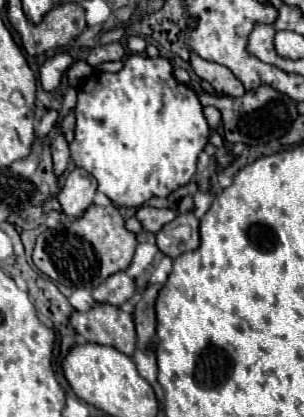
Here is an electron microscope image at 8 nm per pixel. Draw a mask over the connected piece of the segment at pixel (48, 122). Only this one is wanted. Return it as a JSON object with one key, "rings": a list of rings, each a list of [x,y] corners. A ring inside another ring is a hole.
{"rings":[[[48,110],[47,113],[41,118],[38,125],[35,127],[36,139],[44,138],[53,128],[57,118],[58,118],[57,111]]]}

